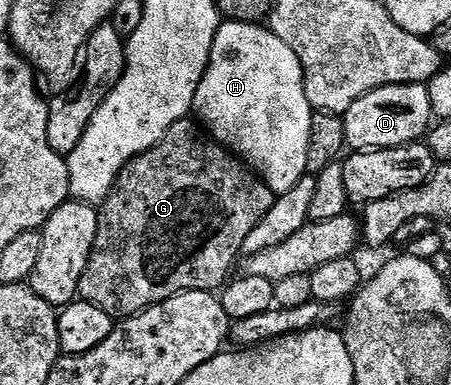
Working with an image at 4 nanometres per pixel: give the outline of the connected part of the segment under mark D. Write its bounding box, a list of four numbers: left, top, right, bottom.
[342,84,434,150]

